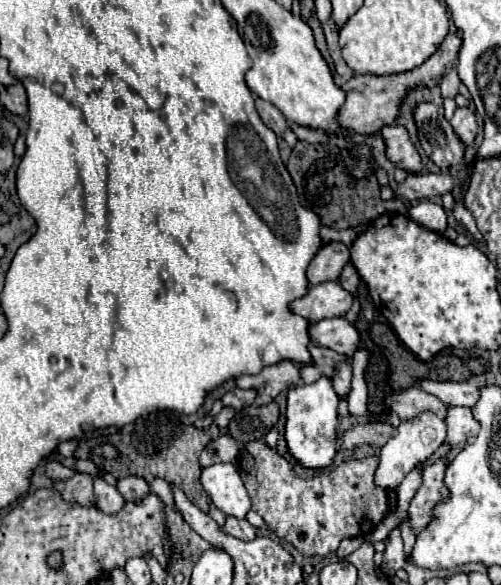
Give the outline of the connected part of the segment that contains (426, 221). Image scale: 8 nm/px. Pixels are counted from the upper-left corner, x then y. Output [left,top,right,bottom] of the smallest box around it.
[408,201,448,233]

